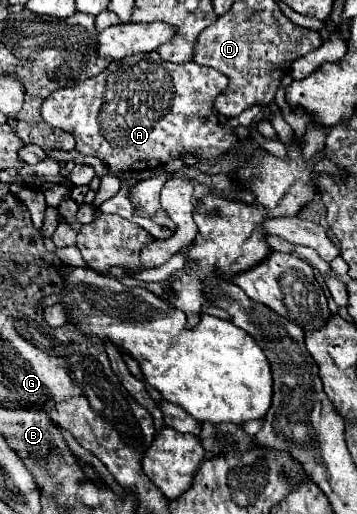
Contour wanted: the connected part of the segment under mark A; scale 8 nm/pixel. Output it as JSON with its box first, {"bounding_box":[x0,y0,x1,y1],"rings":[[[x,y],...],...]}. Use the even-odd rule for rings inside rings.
{"bounding_box":[41,51,239,173],"rings":[[[153,51],[147,63],[143,63],[143,55],[125,57],[121,61],[109,63],[99,75],[83,83],[55,91],[53,95],[49,95],[49,99],[43,101],[41,115],[49,125],[71,131],[77,141],[75,149],[83,155],[93,155],[103,161],[109,173],[135,171],[135,167],[131,165],[139,163],[143,163],[145,169],[155,169],[157,165],[165,165],[169,161],[179,159],[183,151],[195,151],[195,155],[199,155],[201,159],[215,159],[239,141],[233,129],[223,129],[219,125],[219,119],[213,111],[213,101],[227,87],[227,83],[229,79],[211,67],[203,67],[195,61],[183,65],[167,61],[165,65],[159,53]]]}

